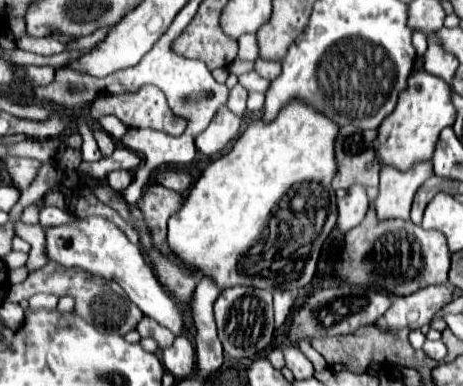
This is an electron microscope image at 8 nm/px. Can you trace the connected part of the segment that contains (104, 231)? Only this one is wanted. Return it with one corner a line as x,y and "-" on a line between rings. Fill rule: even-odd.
87,217
87,219
77,219
73,225
49,227
47,229
47,257
65,267
81,267
93,275
101,275
107,281
119,283
129,295
129,299
143,311
143,315
171,329
173,335
181,335
185,331
183,307
159,283
151,265
145,261
143,251
131,245
127,237
111,221
101,219
101,217

